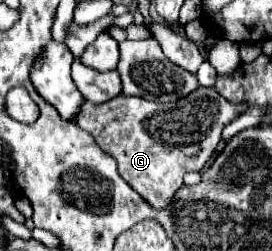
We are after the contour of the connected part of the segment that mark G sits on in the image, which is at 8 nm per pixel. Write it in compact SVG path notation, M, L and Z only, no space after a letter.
M199 87L175 103L153 103L141 97L119 95L107 103L83 103L77 123L93 135L95 143L117 159L119 175L153 207L165 209L173 203L189 171L201 171L215 153L221 131L241 111L223 99L215 87Z

